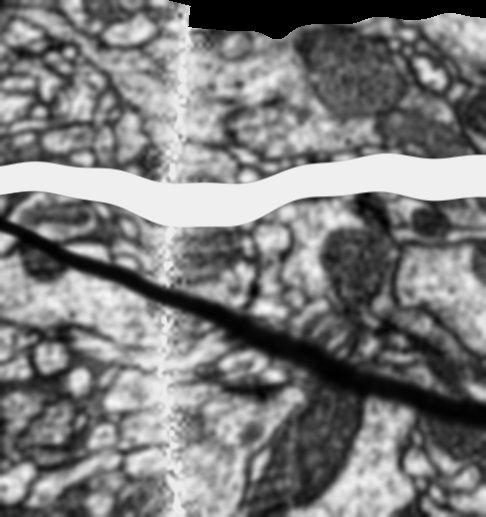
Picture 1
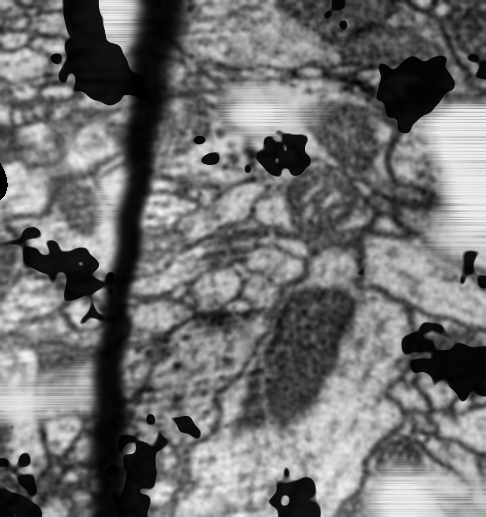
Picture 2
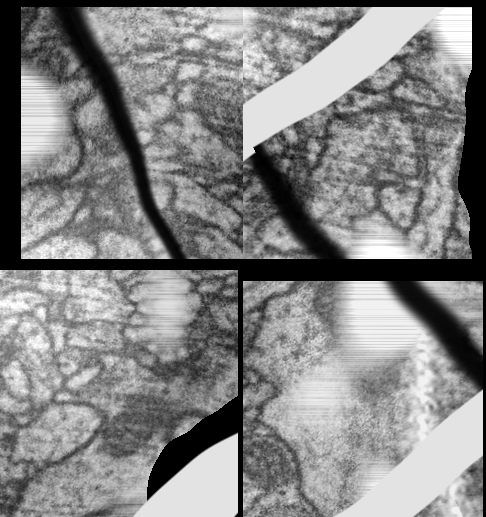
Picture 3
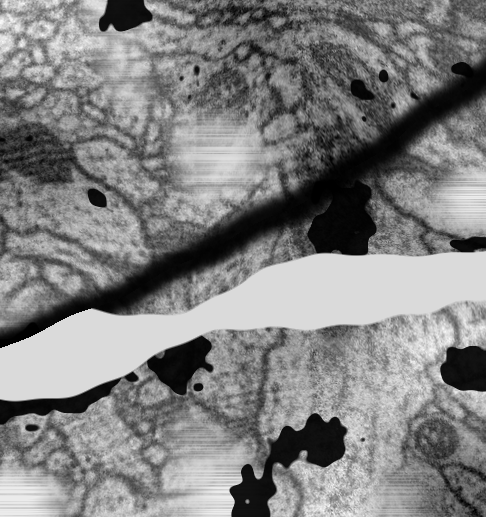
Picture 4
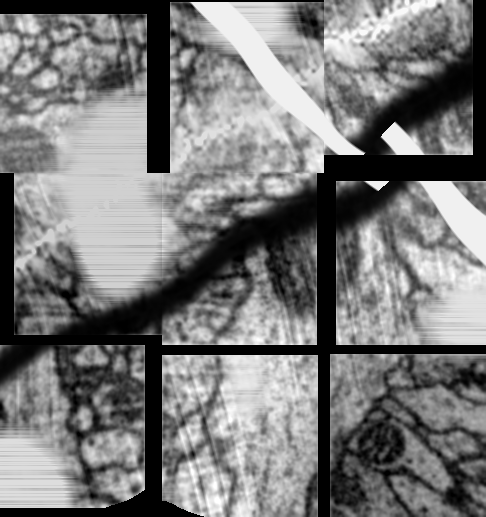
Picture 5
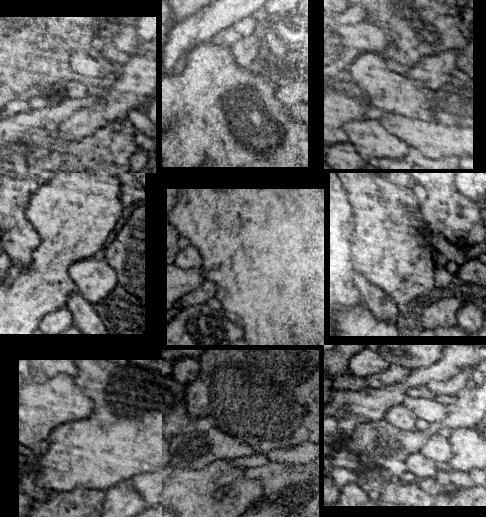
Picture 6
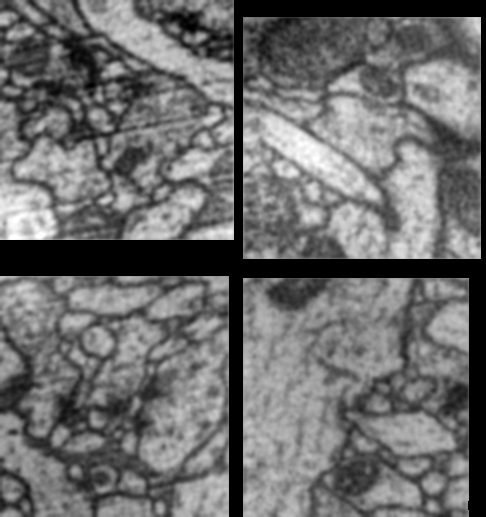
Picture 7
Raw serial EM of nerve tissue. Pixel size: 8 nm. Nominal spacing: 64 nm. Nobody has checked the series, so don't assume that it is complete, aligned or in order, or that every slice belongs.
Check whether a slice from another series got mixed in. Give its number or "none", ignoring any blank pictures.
none

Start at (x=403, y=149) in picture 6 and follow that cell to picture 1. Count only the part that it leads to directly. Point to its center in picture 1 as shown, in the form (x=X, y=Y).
(x=242, y=363)

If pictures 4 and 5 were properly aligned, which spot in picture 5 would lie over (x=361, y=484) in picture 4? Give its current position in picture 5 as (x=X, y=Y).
(x=286, y=488)

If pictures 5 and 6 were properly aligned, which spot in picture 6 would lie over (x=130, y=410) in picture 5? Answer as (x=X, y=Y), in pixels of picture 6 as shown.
(x=431, y=310)

